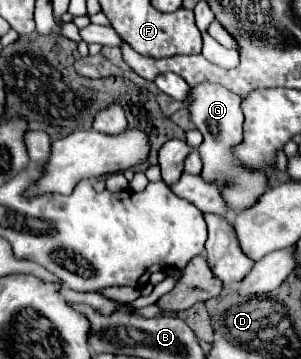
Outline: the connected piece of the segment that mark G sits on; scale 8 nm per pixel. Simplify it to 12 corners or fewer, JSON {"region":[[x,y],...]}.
{"region":[[222,85],[192,89],[188,109],[204,135],[202,179],[234,213],[268,189],[240,165],[242,99]]}

